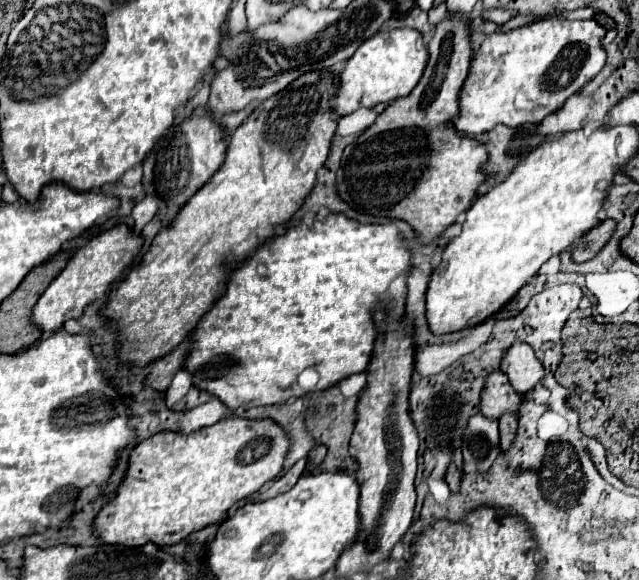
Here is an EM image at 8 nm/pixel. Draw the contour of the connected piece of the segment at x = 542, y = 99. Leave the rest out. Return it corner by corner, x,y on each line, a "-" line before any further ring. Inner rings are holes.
549,16
505,34
499,32
487,36
483,44
475,48
471,70
459,96
459,116
453,120
457,130
469,136
481,136
497,124
505,124
511,128
521,126
525,122
541,124
605,66
607,52
601,44
605,34
607,30
597,24
597,20
567,20
561,16

